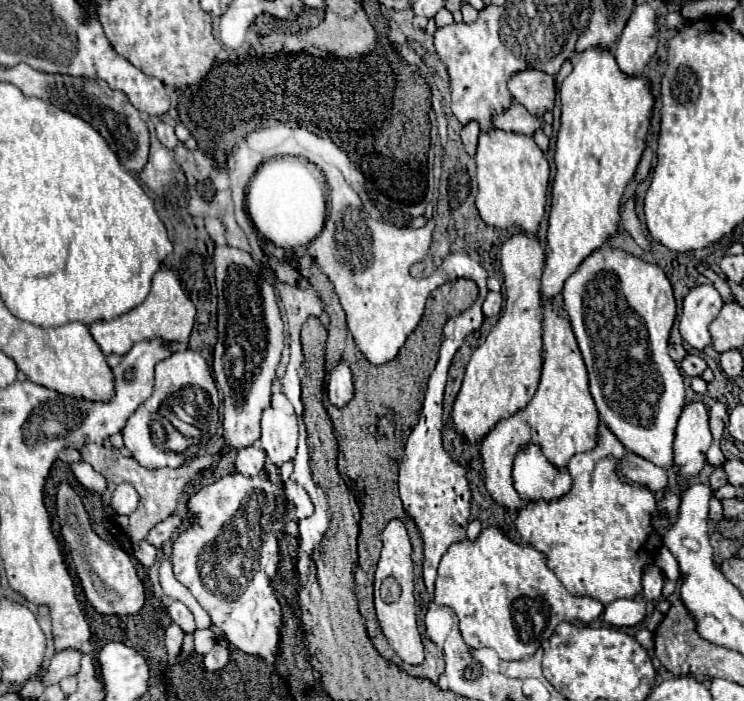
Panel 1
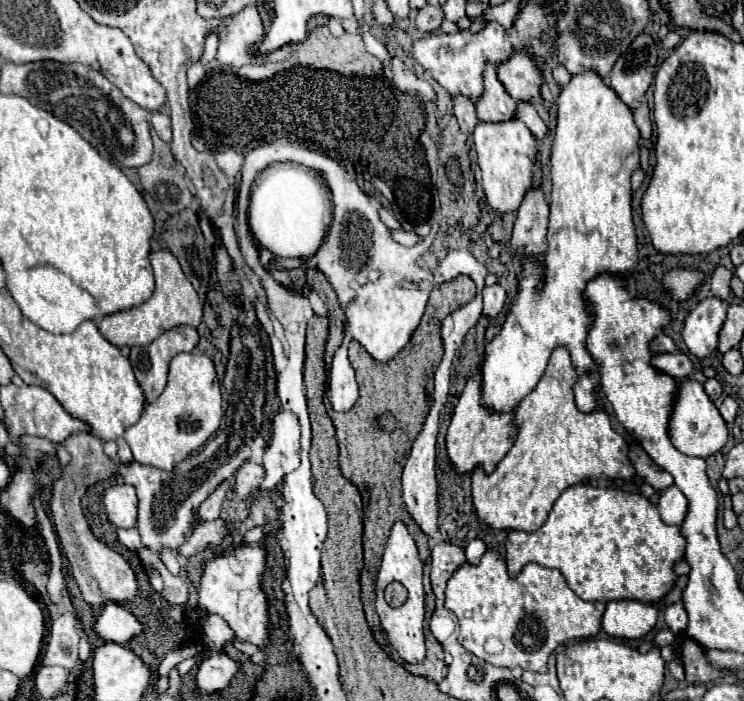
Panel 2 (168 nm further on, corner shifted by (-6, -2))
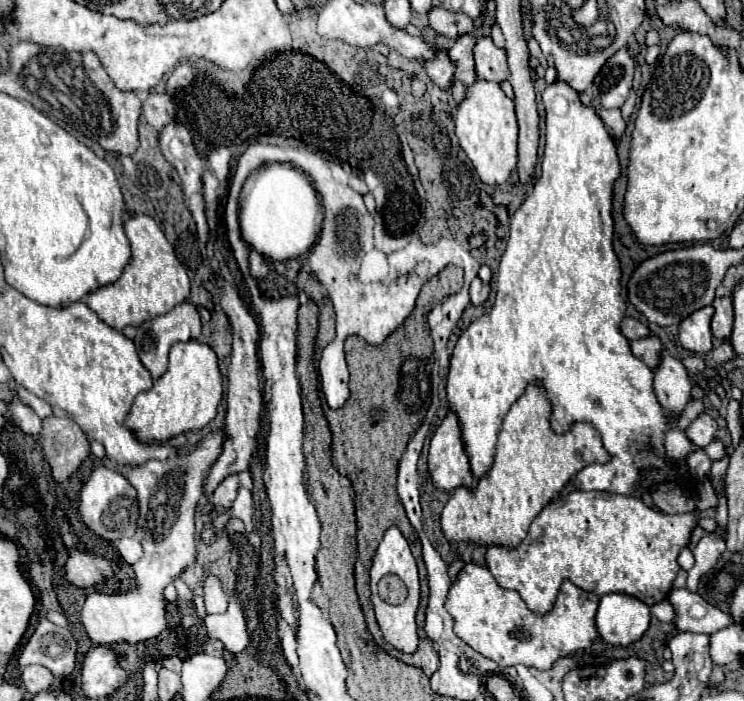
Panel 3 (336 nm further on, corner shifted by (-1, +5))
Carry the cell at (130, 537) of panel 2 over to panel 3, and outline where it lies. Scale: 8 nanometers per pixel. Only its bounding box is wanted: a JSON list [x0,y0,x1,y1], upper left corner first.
[116,538,142,564]

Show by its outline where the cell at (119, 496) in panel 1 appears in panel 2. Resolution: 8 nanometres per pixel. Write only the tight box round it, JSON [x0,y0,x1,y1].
[103,485,137,529]

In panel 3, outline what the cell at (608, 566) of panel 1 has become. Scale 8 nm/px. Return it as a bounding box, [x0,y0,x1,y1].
[486,490,716,614]

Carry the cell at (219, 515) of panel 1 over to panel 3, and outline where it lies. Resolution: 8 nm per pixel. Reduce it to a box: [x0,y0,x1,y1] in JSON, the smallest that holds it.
[204,574,228,614]

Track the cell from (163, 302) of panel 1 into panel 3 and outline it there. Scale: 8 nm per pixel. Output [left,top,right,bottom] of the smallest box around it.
[86,216,190,330]

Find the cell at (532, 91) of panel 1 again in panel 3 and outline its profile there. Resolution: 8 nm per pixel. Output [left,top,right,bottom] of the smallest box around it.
[474,36,510,82]

